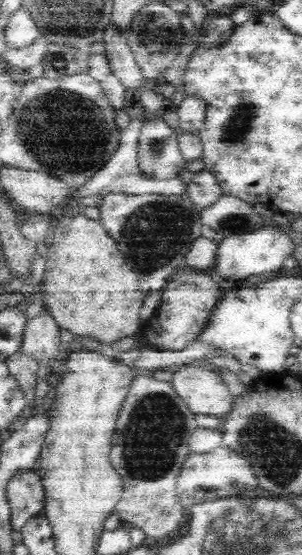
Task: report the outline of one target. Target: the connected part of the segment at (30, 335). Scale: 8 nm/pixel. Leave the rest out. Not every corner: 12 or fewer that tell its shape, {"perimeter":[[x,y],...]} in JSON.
{"perimeter":[[48,308],[28,320],[19,353],[60,373],[65,354]]}

